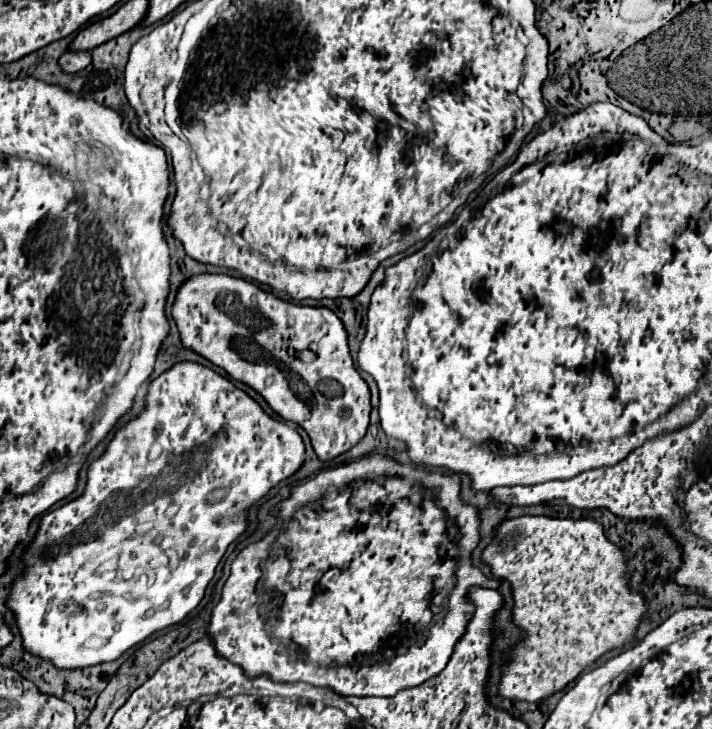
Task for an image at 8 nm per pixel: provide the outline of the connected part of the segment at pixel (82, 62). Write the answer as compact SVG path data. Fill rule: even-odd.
M70 50L60 58L62 70L68 70L68 74L74 74L76 70L84 70L92 62L92 54L88 50Z

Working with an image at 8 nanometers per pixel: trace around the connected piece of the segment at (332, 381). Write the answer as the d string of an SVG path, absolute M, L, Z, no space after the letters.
M200 274L180 286L172 306L172 318L186 348L198 352L214 366L226 370L234 380L256 390L278 416L300 424L308 432L312 448L320 460L328 462L348 452L366 434L370 418L370 390L354 368L344 324L332 310L284 302L242 278Z

